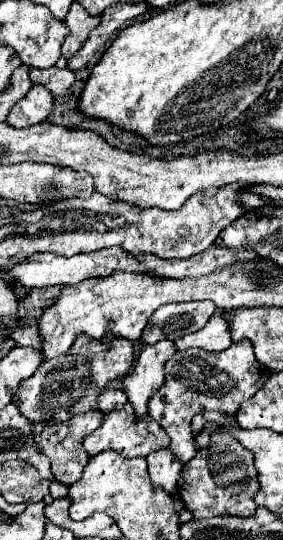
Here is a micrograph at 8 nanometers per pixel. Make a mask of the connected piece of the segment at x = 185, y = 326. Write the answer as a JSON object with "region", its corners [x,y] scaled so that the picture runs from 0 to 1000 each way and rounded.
{"region":[[[742,556],[587,563],[537,581],[537,593],[523,593],[523,604],[495,622],[495,633],[502,637],[551,637],[565,630],[622,633],[636,622],[721,607],[756,574],[763,567]]]}

